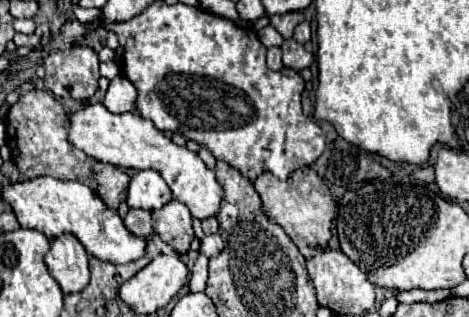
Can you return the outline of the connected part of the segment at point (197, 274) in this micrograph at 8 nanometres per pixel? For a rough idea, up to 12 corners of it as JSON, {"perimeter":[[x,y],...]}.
{"perimeter":[[208,257],[196,259],[190,271],[190,291],[206,289]]}

